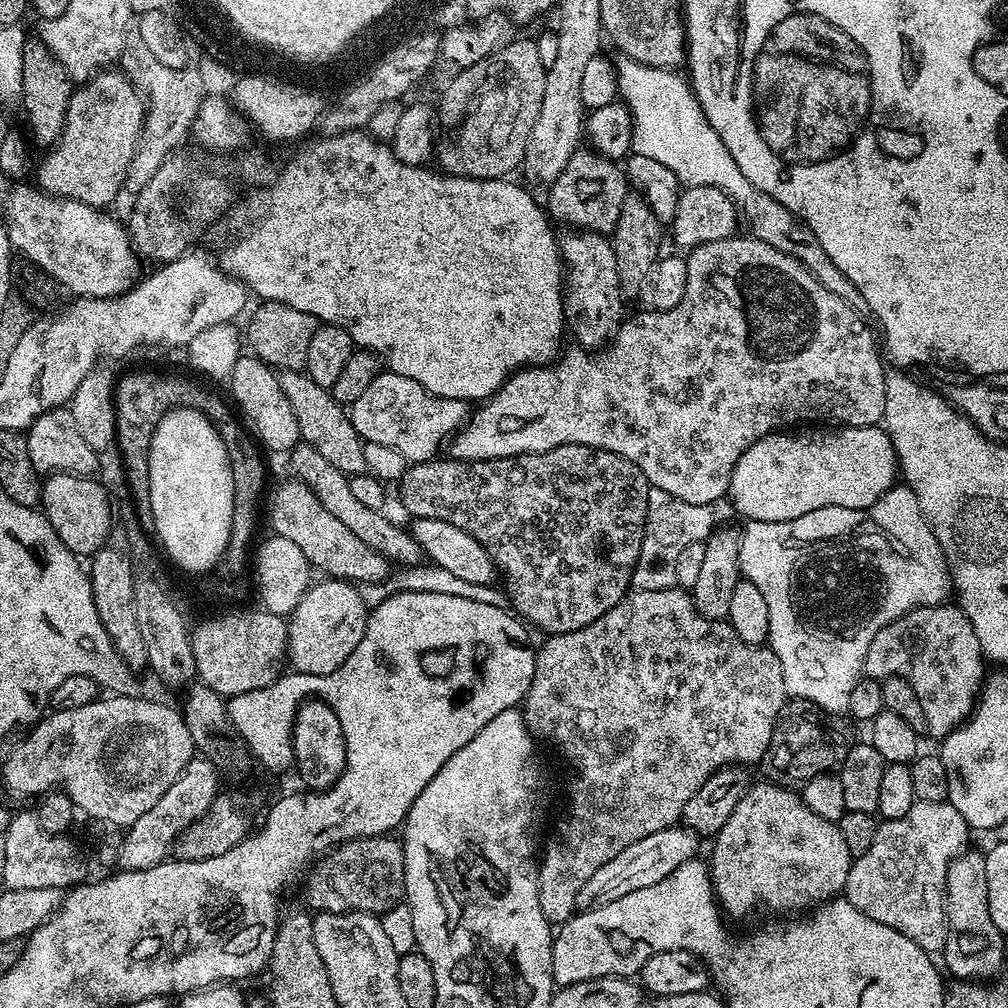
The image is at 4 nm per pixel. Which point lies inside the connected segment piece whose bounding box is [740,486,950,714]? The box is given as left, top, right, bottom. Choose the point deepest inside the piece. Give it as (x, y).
(833, 579)

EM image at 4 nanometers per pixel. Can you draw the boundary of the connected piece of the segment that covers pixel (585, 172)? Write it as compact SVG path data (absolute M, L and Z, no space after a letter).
M577 150L570 158L570 162L566 162L566 168L562 170L562 174L558 174L558 178L547 189L547 192L546 212L557 225L558 223L569 224L568 228L572 230L611 234L614 226L618 226L618 214L622 214L622 202L626 202L630 194L630 185L627 175L617 161L598 156L591 150Z

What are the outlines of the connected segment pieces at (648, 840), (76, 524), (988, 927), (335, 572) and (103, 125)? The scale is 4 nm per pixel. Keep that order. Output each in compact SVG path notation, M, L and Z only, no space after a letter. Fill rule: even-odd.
M683 826L658 830L658 834L646 834L646 838L637 840L631 846L626 846L617 857L610 858L609 862L600 866L583 883L575 896L577 907L582 910L597 908L605 905L606 902L614 902L623 895L632 894L635 890L662 882L662 878L674 874L674 870L678 870L678 866L682 866L697 855L696 843L698 843L696 833L689 832Z
M72 472L51 473L40 489L40 504L44 517L50 522L61 542L77 558L91 557L103 544L108 543L114 531L111 499L113 500L113 497L99 479Z
M965 850L960 855L948 863L946 870L946 886L944 887L944 914L948 922L949 931L946 942L944 943L944 951L942 959L944 959L943 967L948 967L947 975L955 978L960 982L988 982L993 978L992 975L999 970L1004 964L1004 940L1005 933L998 930L998 926L994 926L994 921L990 919L990 902L986 894L986 862L984 861L984 852L972 852L973 850Z
M288 478L288 481L272 496L272 529L275 535L286 538L306 554L309 565L328 578L347 580L357 586L377 584L390 575L390 562L382 554L370 550L366 542L354 538L343 522L338 522L322 502L301 480Z
M101 70L92 77L91 80L81 83L79 87L75 89L70 98L70 106L66 110L66 122L64 123L64 129L62 134L56 143L51 145L47 149L48 152L40 160L40 165L36 168L36 180L35 183L38 185L41 192L48 193L49 196L64 196L68 200L77 200L78 202L86 202L91 208L98 208L101 210L107 209L107 204L112 204L116 200L116 195L122 192L124 188L124 175L126 170L130 166L130 162L134 158L136 148L140 144L140 134L144 131L144 113L146 111L146 101L140 94L139 88L124 75L123 71L120 70Z

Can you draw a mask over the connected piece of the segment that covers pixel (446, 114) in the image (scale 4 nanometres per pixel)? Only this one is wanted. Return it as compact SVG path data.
M513 38L474 66L459 69L444 88L440 105L434 108L434 160L439 171L450 176L475 180L499 180L512 174L524 163L524 151L542 110L542 93L546 90L546 69L538 58L535 39Z

